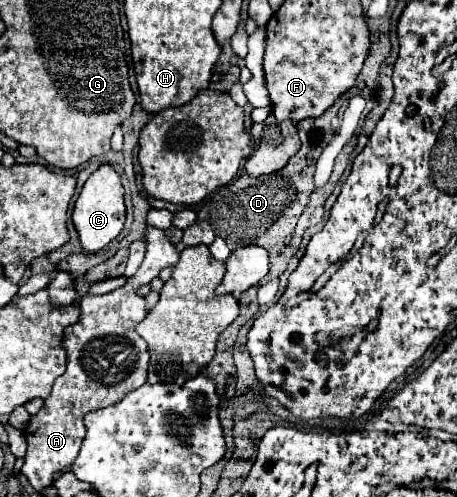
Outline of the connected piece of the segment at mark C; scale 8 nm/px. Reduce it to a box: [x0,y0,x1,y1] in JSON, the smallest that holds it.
[72,165,126,253]

